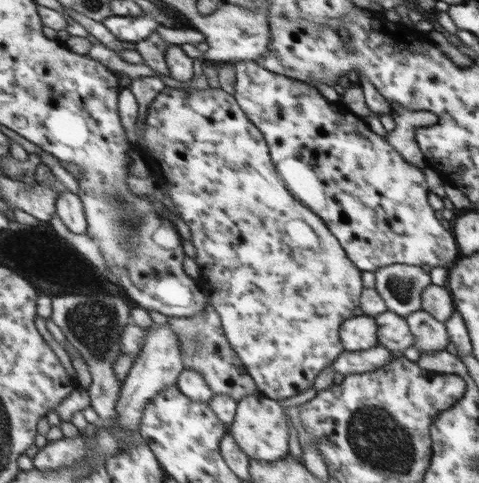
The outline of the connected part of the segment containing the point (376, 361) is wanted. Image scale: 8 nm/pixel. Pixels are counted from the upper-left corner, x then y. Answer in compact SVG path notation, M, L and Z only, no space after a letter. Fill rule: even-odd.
M379 345L370 350L362 351L346 351L335 362L337 372L348 376L356 373L378 370L385 364L389 363L397 354L393 354L386 348L381 348Z

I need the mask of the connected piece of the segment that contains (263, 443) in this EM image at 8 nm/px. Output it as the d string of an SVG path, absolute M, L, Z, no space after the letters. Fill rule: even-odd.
M252 394L239 401L237 417L230 433L252 459L278 462L290 454L290 426L284 407L266 394Z

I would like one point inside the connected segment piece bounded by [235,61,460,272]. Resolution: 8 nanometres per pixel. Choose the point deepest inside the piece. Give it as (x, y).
(376, 203)

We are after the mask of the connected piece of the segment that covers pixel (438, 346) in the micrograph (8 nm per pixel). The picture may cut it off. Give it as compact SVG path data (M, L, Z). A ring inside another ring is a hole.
M424 309L409 313L405 317L411 333L414 335L414 345L420 353L432 353L445 350L450 343L445 324L436 320Z

